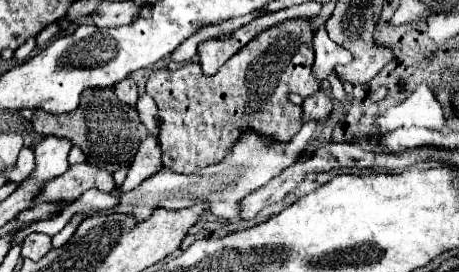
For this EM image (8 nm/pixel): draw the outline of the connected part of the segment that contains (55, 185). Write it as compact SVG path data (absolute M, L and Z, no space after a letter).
M89 163L73 165L61 177L47 181L41 193L37 193L37 197L33 199L33 205L59 203L61 209L57 211L61 213L65 205L71 205L73 201L77 201L81 193L85 193L87 189L99 189L103 193L111 193L115 189L111 173L103 167L89 165Z

